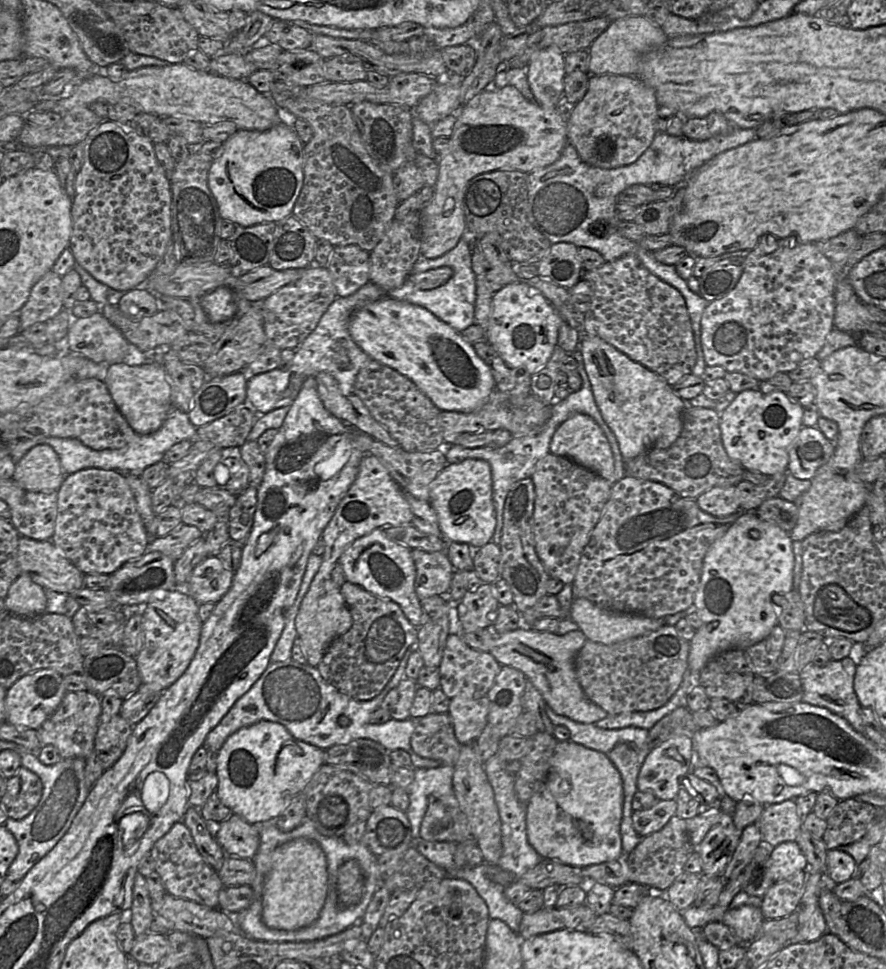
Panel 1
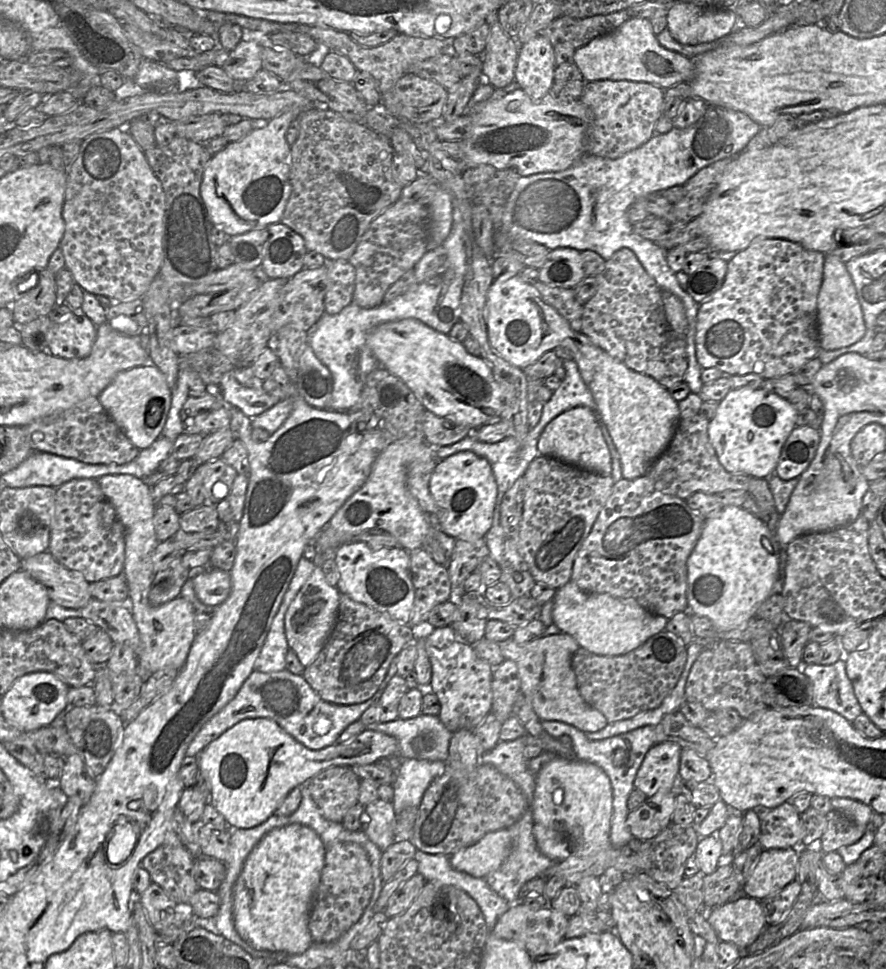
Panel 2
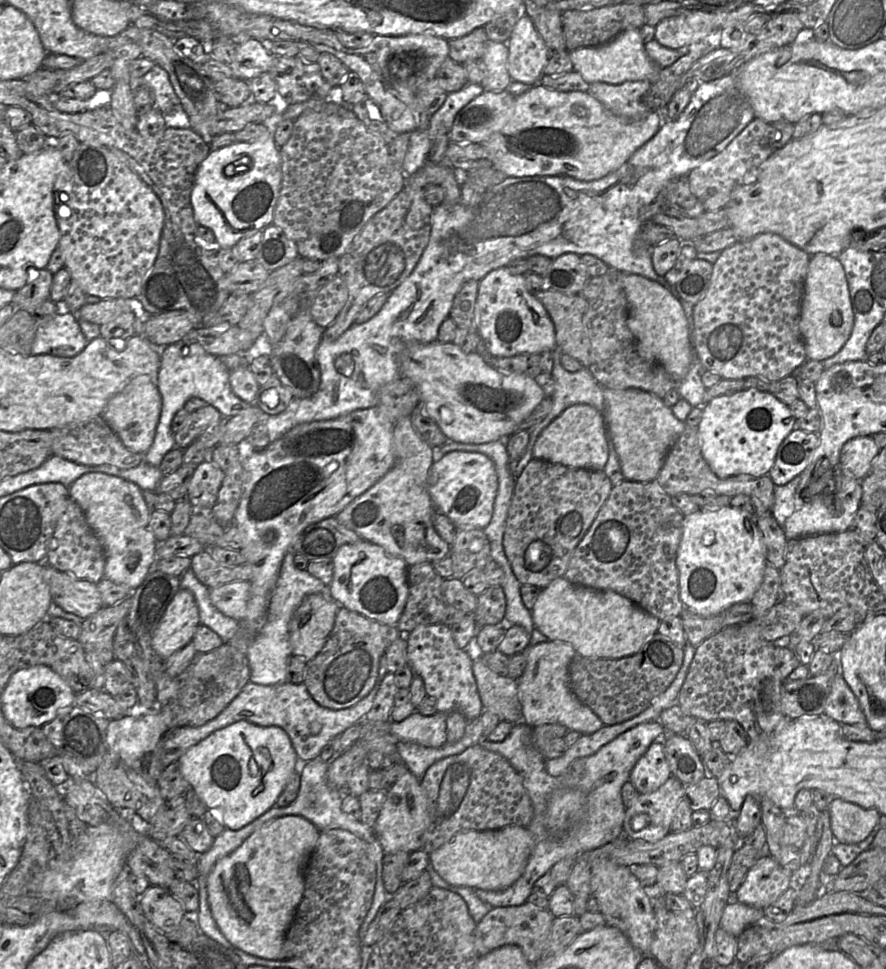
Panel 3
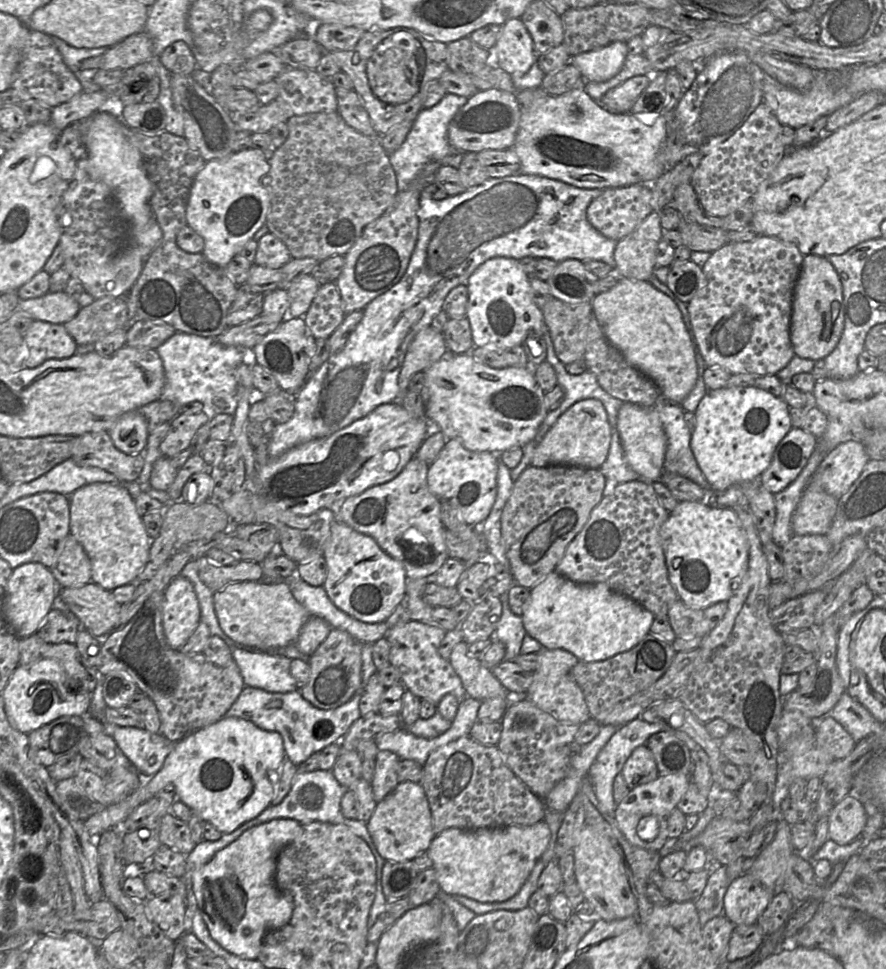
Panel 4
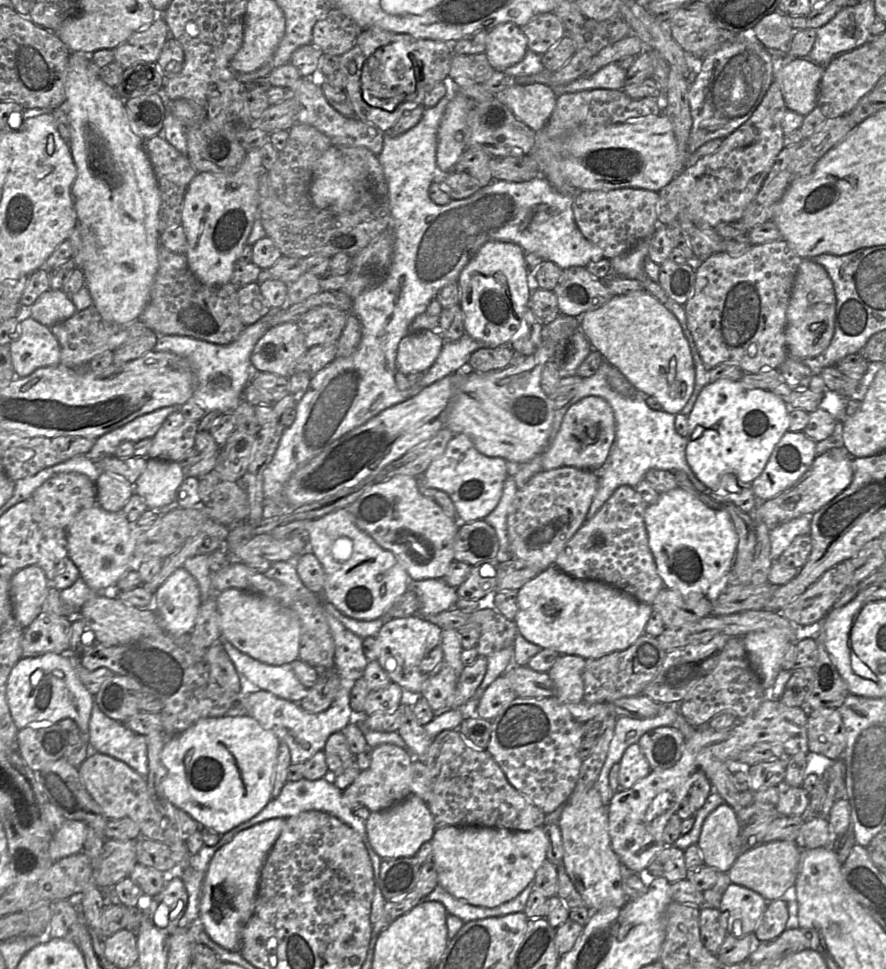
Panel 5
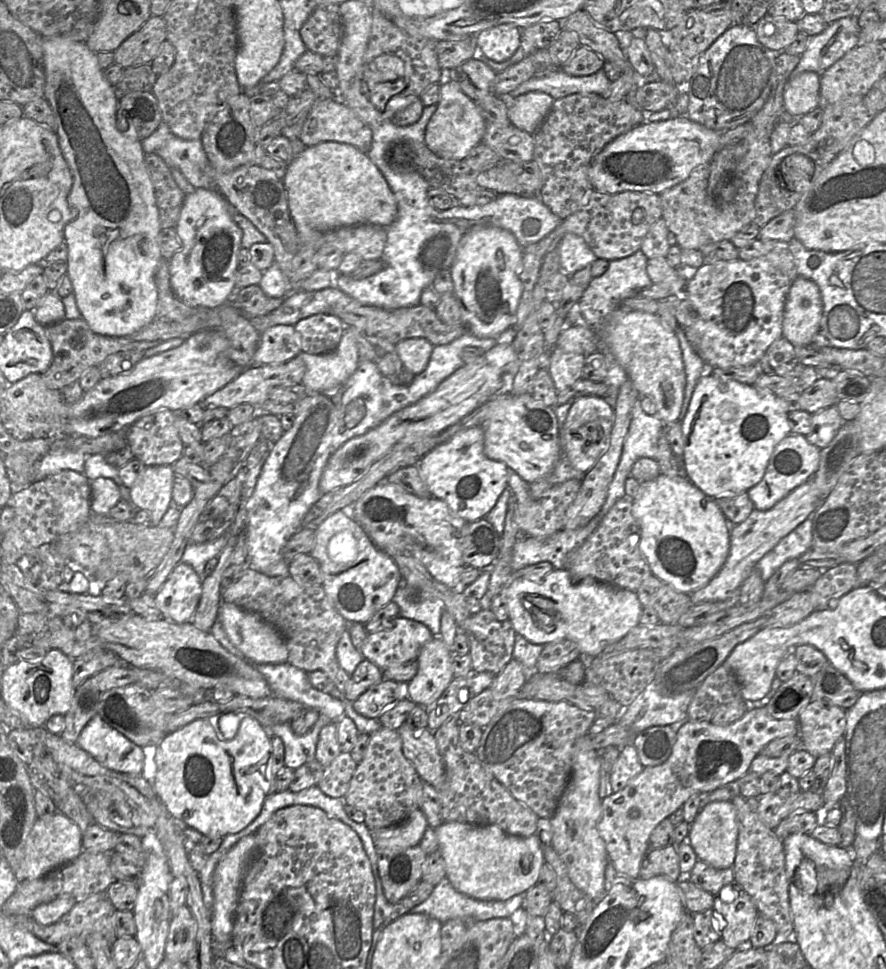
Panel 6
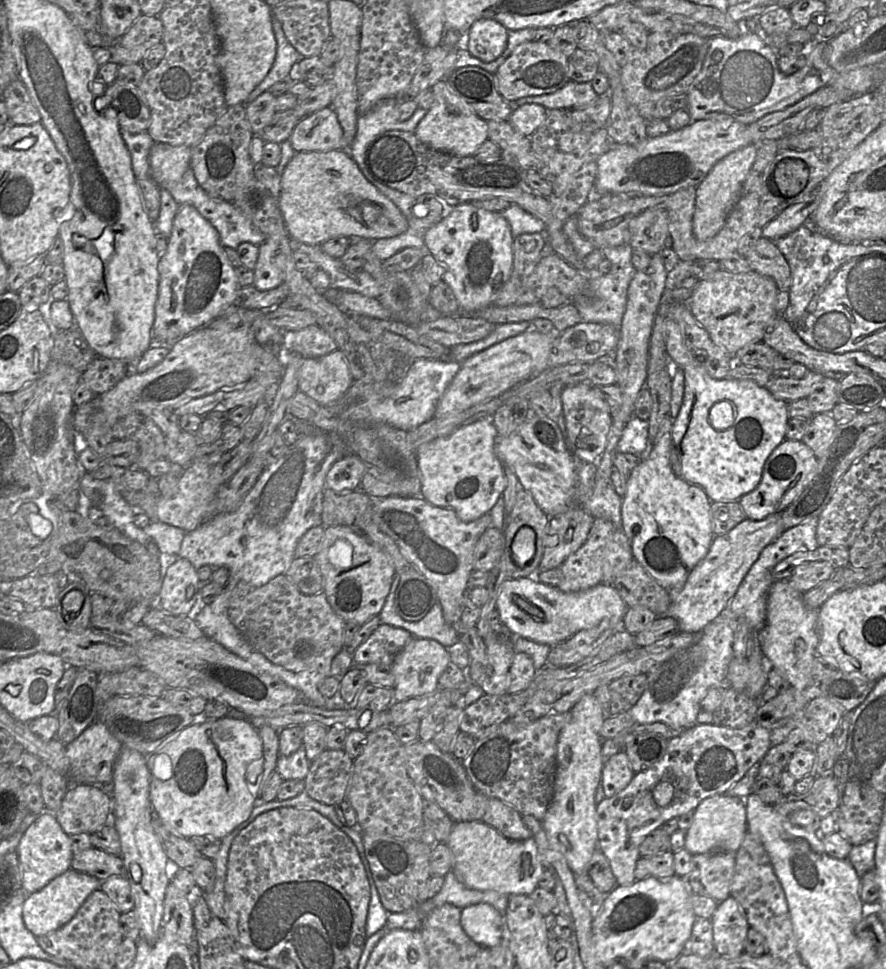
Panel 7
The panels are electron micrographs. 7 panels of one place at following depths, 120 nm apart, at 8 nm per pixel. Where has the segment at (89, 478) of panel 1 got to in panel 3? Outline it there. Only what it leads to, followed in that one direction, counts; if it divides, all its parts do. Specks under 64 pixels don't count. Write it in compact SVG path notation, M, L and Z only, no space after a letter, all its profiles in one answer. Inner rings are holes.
M71 498L68 500L52 538L48 542L48 553L43 563L93 583L98 583L104 578L106 559L101 540L87 523L81 507Z

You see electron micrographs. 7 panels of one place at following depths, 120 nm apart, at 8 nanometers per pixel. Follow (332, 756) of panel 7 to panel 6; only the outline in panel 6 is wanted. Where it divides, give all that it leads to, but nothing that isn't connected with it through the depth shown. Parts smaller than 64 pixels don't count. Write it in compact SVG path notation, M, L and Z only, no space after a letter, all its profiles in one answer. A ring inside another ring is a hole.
M341 752L330 765L324 767L323 774L317 786L327 796L343 798L357 763L348 752Z

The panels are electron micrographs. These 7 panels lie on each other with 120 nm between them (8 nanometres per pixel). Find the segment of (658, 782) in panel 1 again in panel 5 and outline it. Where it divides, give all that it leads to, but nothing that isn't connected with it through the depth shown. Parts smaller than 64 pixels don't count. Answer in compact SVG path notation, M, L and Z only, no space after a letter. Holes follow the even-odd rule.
M632 744L625 750L619 765L619 791L631 788L651 772L649 763L638 744Z

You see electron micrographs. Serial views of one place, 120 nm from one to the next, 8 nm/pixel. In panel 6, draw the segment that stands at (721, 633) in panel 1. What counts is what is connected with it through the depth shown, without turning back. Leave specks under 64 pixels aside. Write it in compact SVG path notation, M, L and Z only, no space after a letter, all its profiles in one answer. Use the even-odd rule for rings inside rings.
M660 474L651 481L640 483L633 499L632 514L640 528L639 549L652 575L681 593L692 593L705 587L724 565L730 550L731 524L714 498L707 496L685 476L669 477Z

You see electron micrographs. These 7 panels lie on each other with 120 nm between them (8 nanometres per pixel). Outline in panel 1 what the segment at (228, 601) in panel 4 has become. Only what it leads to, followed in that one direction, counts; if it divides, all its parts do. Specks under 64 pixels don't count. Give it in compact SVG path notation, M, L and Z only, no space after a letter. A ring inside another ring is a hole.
M217 555L204 558L192 570L187 584L199 604L216 604L229 590L234 572L227 569Z

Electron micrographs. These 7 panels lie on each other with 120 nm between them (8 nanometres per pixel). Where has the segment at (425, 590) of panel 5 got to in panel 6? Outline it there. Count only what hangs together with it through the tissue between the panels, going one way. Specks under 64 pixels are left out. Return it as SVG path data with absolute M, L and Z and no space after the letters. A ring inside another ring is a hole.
M402 578L392 599L400 608L399 616L416 620L426 625L434 637L440 637L441 615L445 604L441 599L415 601L410 598L410 591Z

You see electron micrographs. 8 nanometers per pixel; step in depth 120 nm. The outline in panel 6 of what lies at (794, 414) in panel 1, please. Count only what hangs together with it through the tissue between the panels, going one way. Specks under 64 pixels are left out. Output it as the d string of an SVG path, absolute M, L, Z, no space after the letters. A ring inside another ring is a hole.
M709 370L708 372L704 372L695 385L688 410L681 421L684 450L681 458L685 476L692 484L711 498L722 497L728 493L738 494L747 492L751 487L755 486L762 480L768 460L774 448L783 438L790 434L788 413L789 411L787 410L783 399L769 390L759 389L754 385L745 385L733 380L720 380L712 376Z

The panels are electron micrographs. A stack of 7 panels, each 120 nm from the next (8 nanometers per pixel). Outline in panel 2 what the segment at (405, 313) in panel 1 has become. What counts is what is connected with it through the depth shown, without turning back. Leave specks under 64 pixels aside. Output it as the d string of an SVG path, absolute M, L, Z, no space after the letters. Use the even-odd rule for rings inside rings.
M407 318L380 324L367 337L367 344L379 364L399 377L426 410L473 431L498 422L504 410L504 395L489 364L425 323Z

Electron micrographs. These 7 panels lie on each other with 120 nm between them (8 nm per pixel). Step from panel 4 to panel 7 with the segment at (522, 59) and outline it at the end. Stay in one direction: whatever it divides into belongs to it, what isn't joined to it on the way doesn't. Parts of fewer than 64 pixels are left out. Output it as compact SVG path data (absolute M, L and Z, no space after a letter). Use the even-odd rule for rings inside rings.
M487 18L475 21L465 36L466 49L484 62L496 60L507 42L508 30L498 21Z

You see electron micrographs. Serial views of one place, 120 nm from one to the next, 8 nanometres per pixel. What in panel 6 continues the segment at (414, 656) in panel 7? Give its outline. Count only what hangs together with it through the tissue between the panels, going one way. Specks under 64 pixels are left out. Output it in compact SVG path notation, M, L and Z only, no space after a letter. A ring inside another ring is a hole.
M433 637L419 650L418 670L406 684L405 696L418 705L433 704L453 680L451 650L440 637Z

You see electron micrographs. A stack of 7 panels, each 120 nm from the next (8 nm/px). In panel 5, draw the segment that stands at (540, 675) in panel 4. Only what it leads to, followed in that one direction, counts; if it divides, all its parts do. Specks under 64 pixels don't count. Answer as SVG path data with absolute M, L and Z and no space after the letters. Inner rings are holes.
M560 654L547 672L561 703L580 703L584 696L583 671L586 660L578 655Z

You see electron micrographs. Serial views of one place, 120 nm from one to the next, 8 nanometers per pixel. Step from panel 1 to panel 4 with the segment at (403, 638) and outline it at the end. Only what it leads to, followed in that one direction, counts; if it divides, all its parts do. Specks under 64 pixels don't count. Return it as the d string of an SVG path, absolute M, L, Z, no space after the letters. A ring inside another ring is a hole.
M332 628L308 660L310 679L300 689L303 698L320 709L334 709L348 702L362 680L362 644L347 631Z

